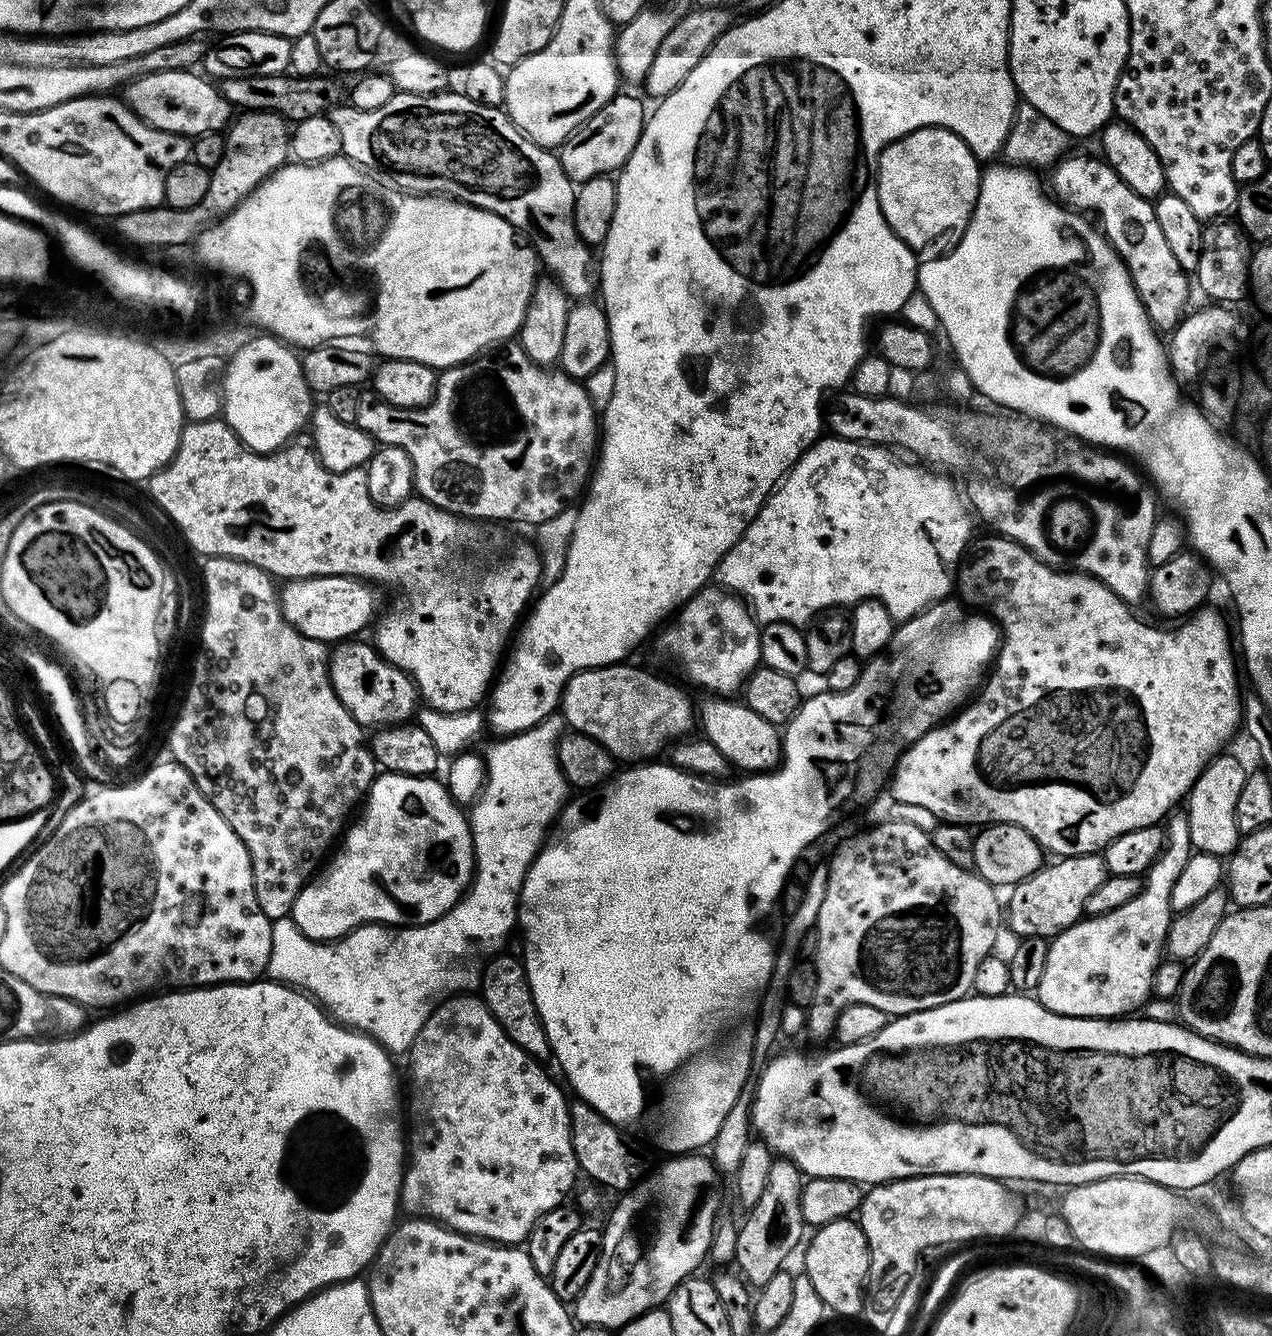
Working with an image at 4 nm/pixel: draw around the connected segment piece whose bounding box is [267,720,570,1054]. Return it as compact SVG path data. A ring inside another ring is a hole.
M547 720L524 733L516 733L513 736L501 737L492 743L486 752L486 773L485 785L481 789L480 795L477 796L475 804L471 807L469 813L469 823L472 825L472 839L476 850L476 871L474 879L470 885L470 890L461 896L459 902L444 916L439 916L437 920L431 920L428 924L418 924L415 926L389 926L386 924L361 924L360 927L352 929L346 936L341 936L338 940L325 942L322 940L311 940L310 937L304 936L302 930L298 930L298 926L290 918L272 921L272 945L270 946L270 962L268 963L267 975L271 979L287 984L309 996L316 1001L317 1004L323 1006L328 1015L338 1024L344 1025L345 1028L351 1028L358 1032L365 1032L373 1040L379 1041L383 1048L387 1048L389 1053L396 1052L407 1053L411 1049L412 1044L418 1038L418 1034L422 1030L422 1026L426 1022L426 1018L430 1018L430 1014L435 1010L436 1005L441 1003L442 998L449 994L464 994L469 990L476 990L481 987L482 977L484 975L484 965L486 961L497 955L498 948L492 944L487 944L484 940L456 940L456 936L464 936L467 932L489 932L490 935L496 936L499 932L508 932L511 928L515 929L518 924L518 905L520 903L520 888L524 885L528 868L535 859L536 853L539 852L545 839L545 832L553 820L554 816L561 813L565 802L569 781L564 777L562 767L557 758L557 744L562 734L561 723L555 720Z

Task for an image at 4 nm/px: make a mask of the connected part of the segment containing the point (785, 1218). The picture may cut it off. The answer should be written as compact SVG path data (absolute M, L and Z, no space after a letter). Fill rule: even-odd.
M787 1158L773 1159L770 1178L766 1178L766 1190L762 1190L762 1198L758 1198L758 1202L751 1205L749 1212L752 1213L736 1236L736 1260L744 1271L743 1279L749 1285L765 1285L779 1273L776 1271L783 1266L784 1259L796 1247L801 1247L805 1239L806 1225L802 1218L800 1192L804 1189L805 1183L806 1177L796 1163Z

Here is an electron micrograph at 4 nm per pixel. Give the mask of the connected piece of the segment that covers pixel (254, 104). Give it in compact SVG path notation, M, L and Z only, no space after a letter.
M287 75L268 76L228 76L219 83L223 96L233 107L242 107L245 111L258 114L282 114L294 122L304 122L320 112L325 113L331 108L341 105L346 96L346 90L330 78L290 78Z

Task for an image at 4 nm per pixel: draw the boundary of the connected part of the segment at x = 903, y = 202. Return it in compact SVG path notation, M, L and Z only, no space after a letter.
M921 126L891 142L885 143L874 168L876 196L890 231L916 253L921 261L934 260L955 248L972 221L976 199L980 193L982 164L976 161L967 139L948 128Z

